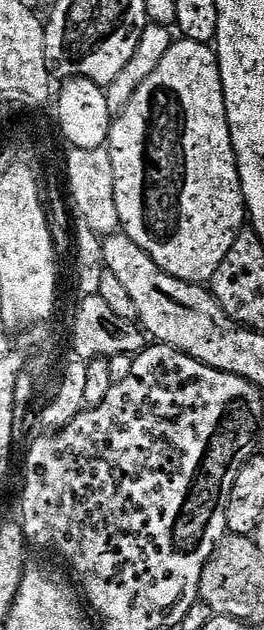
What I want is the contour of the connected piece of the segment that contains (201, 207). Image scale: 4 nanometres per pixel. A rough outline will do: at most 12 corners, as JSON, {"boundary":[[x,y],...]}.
{"boundary":[[184,37],[112,120],[120,230],[212,280],[247,219],[216,50]]}

